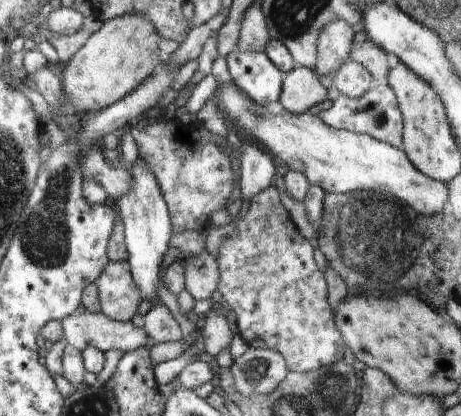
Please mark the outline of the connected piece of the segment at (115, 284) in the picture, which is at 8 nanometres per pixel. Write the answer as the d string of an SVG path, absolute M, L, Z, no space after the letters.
M110 262L96 279L101 311L110 320L130 322L142 300L138 286L134 284L129 262Z

